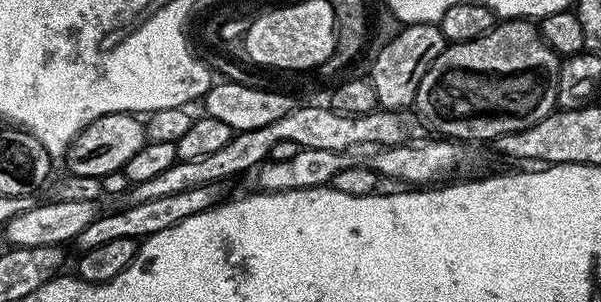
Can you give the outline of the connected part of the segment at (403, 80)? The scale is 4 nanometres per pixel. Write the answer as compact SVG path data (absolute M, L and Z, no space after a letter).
M439 24L404 25L401 33L396 33L376 53L370 80L376 92L376 104L381 109L407 110L416 100L422 75L442 55L445 47L444 36Z

